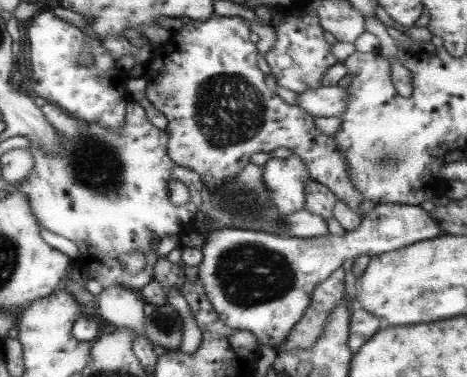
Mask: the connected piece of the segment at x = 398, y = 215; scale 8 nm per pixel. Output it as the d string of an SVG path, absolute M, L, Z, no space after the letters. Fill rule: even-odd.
M384 203L362 215L360 225L342 236L320 235L310 238L296 238L288 235L280 236L262 231L248 231L234 227L222 227L210 230L205 234L201 247L202 259L197 265L197 277L202 281L202 287L207 300L213 306L218 320L226 327L235 330L249 331L262 347L280 347L292 329L292 325L300 320L308 307L308 297L312 295L313 287L322 283L348 257L359 255L374 256L394 251L417 241L424 241L440 236L440 224L436 224L428 212L420 206L398 205Z

